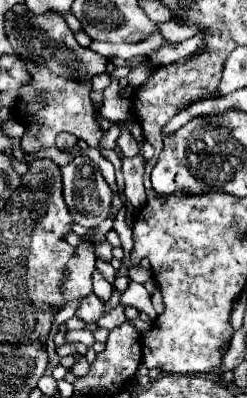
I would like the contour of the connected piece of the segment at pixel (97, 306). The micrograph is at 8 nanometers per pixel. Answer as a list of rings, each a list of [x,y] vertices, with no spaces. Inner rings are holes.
[[[90,294],[90,296],[82,298],[80,306],[76,308],[76,316],[80,320],[84,320],[86,324],[98,322],[98,318],[102,316],[102,312],[104,312],[104,304],[96,298],[96,294]]]

